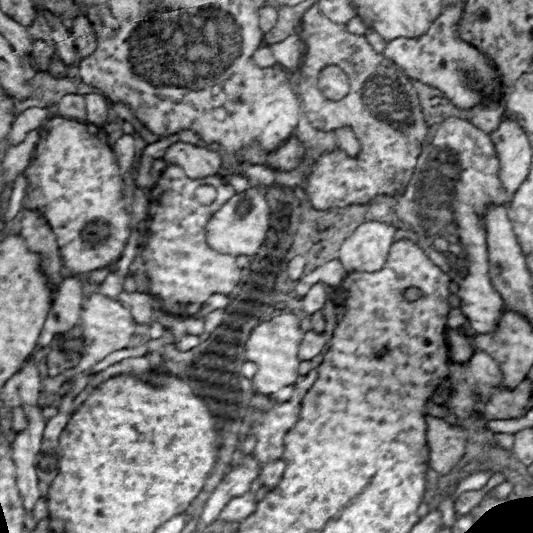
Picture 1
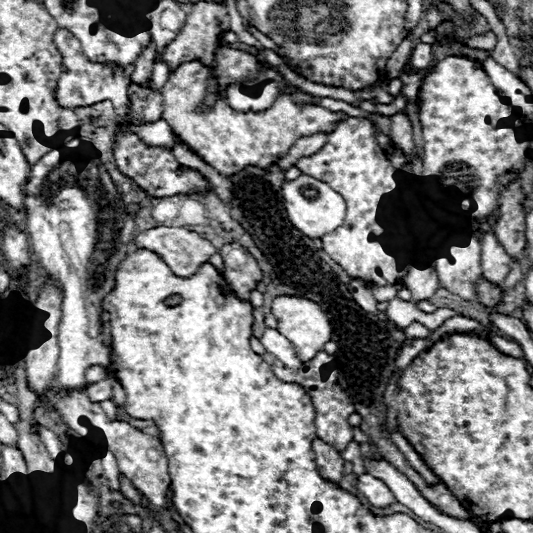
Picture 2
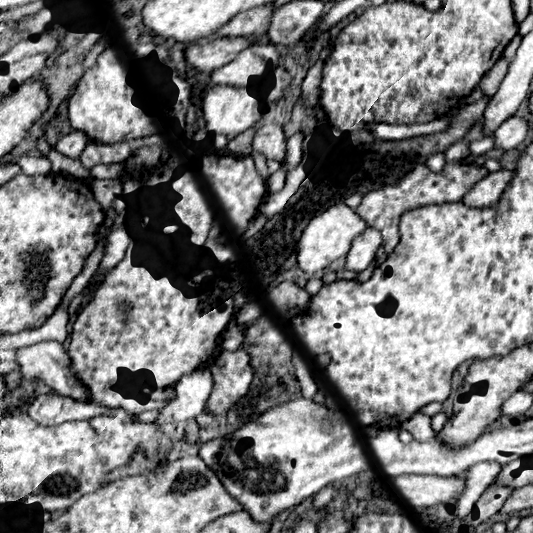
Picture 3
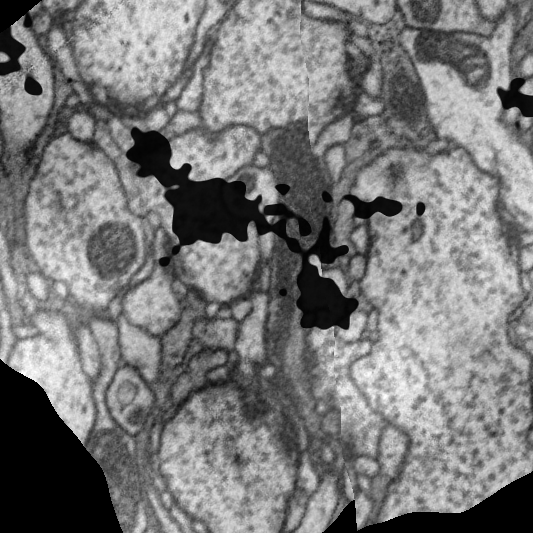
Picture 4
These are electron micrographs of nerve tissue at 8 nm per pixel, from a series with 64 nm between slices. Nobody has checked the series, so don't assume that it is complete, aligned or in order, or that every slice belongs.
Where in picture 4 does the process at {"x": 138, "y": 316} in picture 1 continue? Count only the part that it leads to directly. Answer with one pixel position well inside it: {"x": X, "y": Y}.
{"x": 214, "y": 333}

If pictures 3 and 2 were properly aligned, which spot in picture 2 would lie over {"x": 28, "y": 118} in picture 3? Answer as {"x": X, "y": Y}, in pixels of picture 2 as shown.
{"x": 455, "y": 17}

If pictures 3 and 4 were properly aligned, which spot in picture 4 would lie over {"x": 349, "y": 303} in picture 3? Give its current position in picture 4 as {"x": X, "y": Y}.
{"x": 391, "y": 280}

